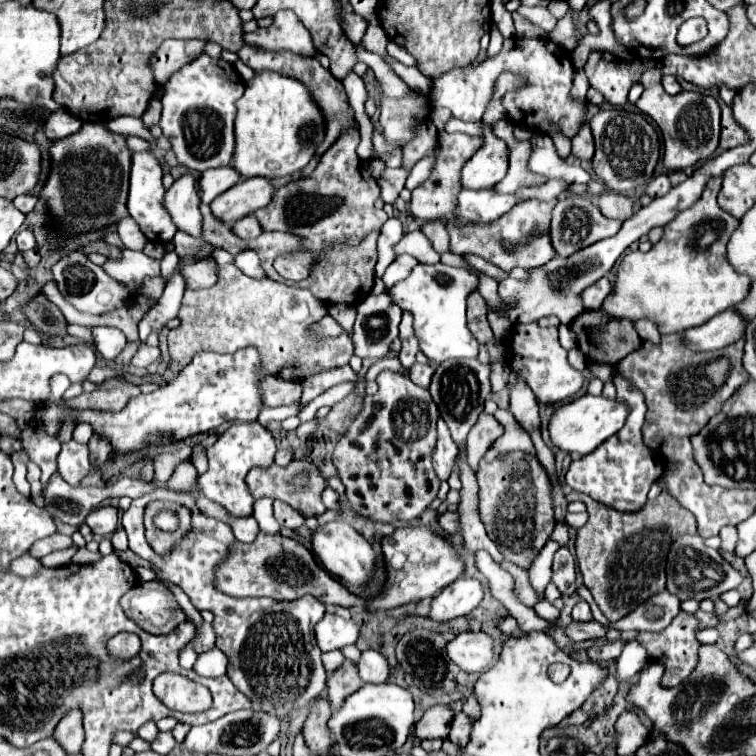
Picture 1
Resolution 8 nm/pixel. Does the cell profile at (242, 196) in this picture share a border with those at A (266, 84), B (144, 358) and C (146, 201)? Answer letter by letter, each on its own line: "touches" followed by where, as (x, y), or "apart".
A: touches (257, 176)
B: apart
C: apart

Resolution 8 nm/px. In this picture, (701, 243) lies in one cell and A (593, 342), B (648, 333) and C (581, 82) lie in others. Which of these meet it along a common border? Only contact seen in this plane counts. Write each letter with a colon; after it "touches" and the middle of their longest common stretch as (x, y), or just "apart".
A: touches (615, 316)
B: touches (650, 320)
C: apart

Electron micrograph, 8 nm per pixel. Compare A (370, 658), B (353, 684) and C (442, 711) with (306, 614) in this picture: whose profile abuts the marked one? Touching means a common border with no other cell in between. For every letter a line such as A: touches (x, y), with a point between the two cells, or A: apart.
A: apart
B: touches (325, 685)
C: apart

